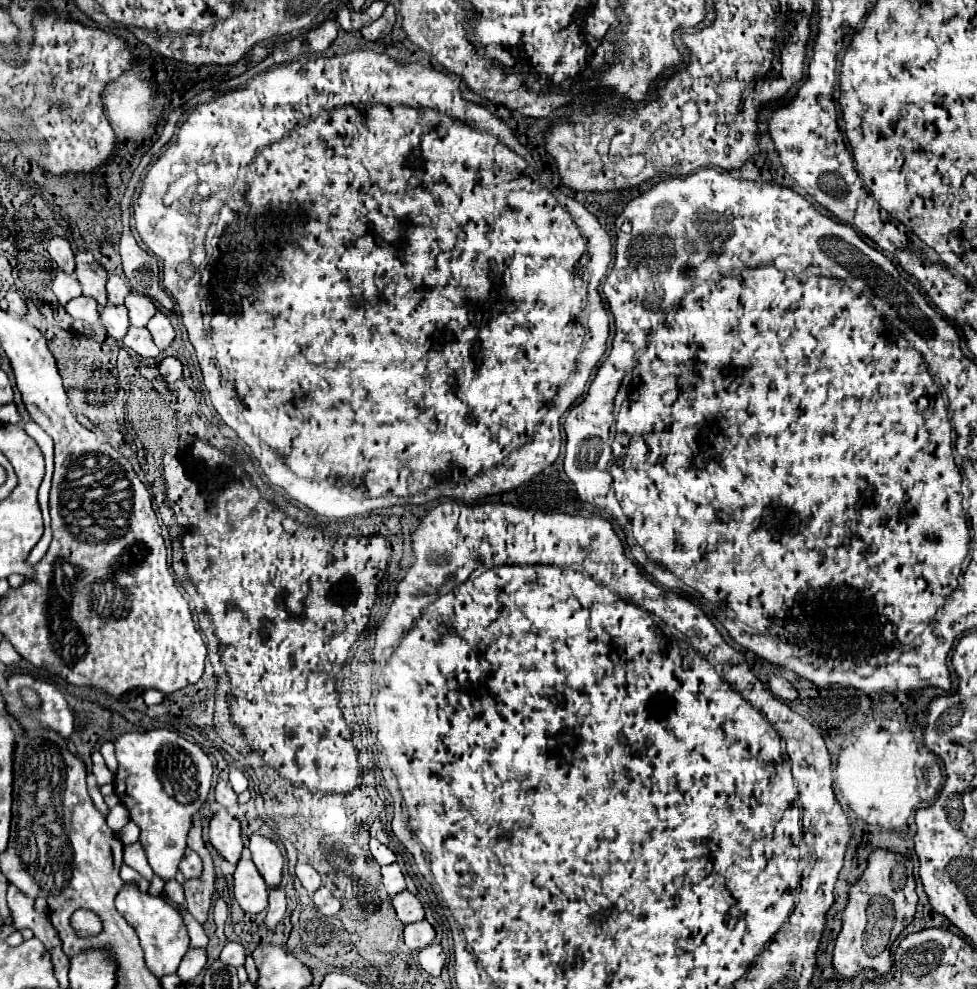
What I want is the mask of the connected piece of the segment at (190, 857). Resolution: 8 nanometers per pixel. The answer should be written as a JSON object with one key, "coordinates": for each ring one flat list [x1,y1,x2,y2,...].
{"coordinates":[[186,849,184,859,180,861,178,869,186,879,198,879,202,875,202,859,196,855,196,851]]}

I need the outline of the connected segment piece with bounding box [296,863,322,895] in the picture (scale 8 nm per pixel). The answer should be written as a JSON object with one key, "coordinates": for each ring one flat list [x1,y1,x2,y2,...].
{"coordinates":[[300,863,300,865,296,865,296,877,300,879,300,883,304,885,304,889,312,895,322,883,320,883,320,875,310,867,310,865,304,865,304,863]]}

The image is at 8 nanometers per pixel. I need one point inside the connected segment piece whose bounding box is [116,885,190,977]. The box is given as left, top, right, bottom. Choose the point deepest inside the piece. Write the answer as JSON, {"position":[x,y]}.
{"position":[163,935]}

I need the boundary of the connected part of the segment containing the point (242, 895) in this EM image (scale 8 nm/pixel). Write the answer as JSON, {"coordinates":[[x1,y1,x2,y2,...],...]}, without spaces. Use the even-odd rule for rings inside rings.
{"coordinates":[[240,859,234,871,234,897,248,913,260,913,268,905,268,889,256,865,250,859]]}

